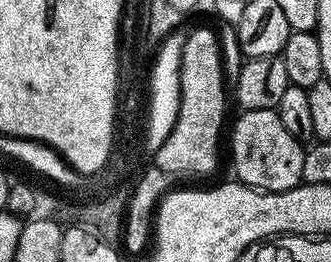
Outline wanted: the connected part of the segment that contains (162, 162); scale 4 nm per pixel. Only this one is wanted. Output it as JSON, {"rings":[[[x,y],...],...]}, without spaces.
{"rings":[[[207,27],[188,30],[180,61],[180,111],[172,132],[153,154],[154,166],[171,177],[209,174],[219,163],[219,134],[223,131],[227,99],[229,103],[229,87],[224,83],[218,34]]]}

